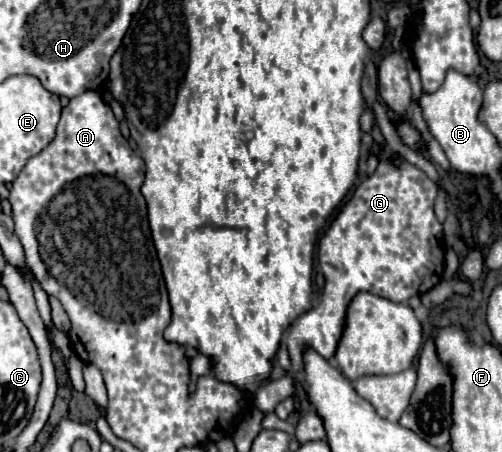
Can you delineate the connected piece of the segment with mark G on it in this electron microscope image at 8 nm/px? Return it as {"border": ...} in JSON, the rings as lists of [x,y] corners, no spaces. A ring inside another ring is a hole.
{"border":[[[380,158],[380,164],[372,176],[362,180],[362,184],[354,190],[352,198],[342,204],[338,214],[334,216],[330,228],[318,242],[318,266],[326,278],[324,292],[320,304],[298,316],[294,328],[290,330],[288,350],[292,358],[292,370],[302,372],[302,350],[312,346],[320,356],[332,358],[336,352],[336,344],[340,340],[344,328],[346,306],[356,292],[374,292],[392,302],[406,302],[412,296],[420,296],[434,288],[442,280],[444,270],[444,228],[434,216],[434,200],[438,188],[436,184],[414,164],[400,158],[400,164],[394,160]]]}

